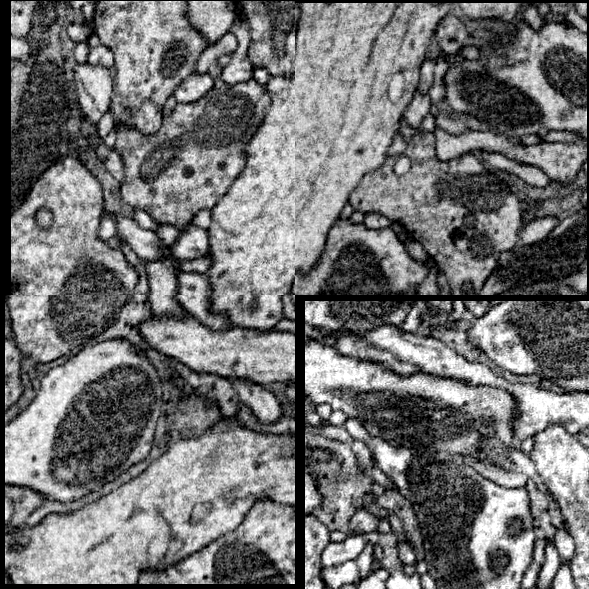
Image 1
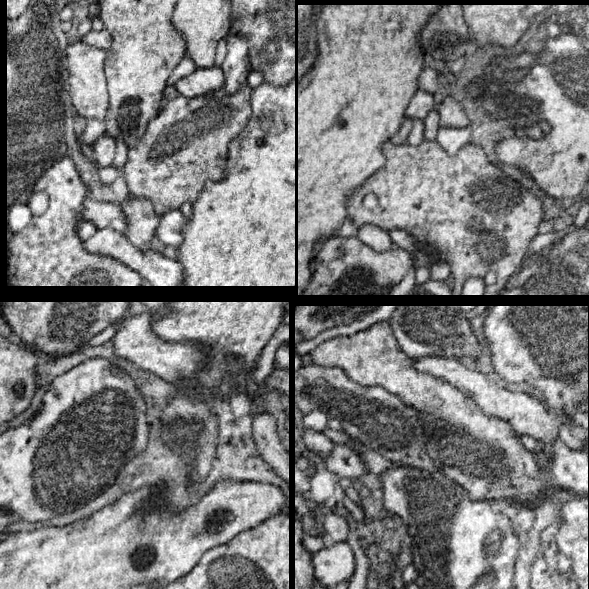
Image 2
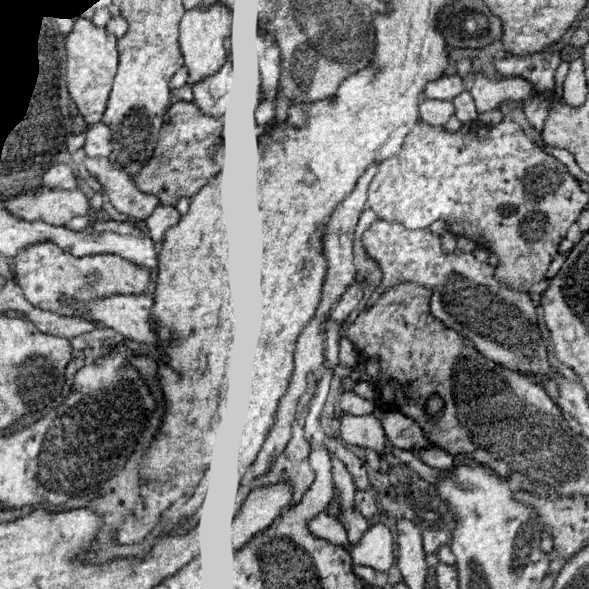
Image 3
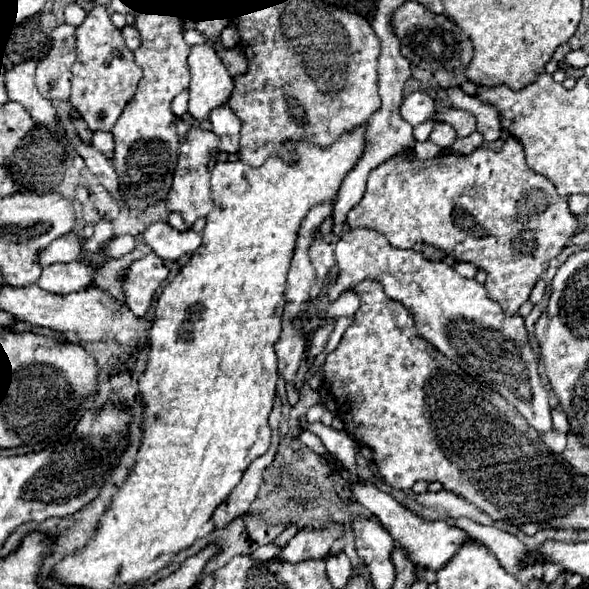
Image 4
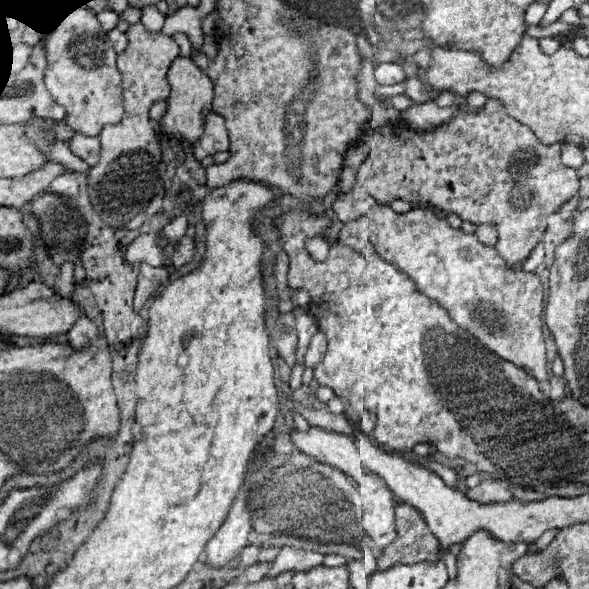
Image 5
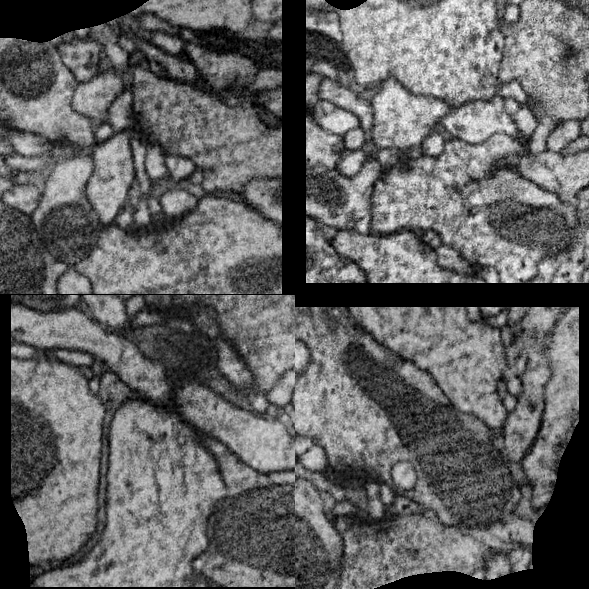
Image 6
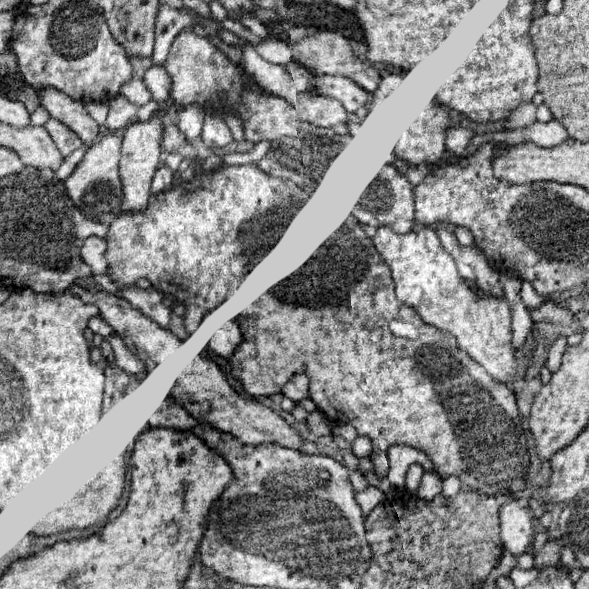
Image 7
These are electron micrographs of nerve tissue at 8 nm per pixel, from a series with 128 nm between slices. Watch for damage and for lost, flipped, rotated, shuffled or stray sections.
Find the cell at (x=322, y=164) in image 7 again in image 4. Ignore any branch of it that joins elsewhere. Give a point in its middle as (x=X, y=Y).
(x=464, y=145)

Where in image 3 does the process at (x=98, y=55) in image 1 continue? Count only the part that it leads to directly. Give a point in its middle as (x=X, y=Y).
(x=118, y=26)

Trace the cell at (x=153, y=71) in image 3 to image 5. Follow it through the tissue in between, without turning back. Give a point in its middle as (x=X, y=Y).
(x=127, y=186)

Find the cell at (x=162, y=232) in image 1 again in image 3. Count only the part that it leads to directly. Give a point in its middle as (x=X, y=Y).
(x=128, y=199)

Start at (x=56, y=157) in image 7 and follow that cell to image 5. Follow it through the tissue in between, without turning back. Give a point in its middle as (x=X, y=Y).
(x=1, y=150)

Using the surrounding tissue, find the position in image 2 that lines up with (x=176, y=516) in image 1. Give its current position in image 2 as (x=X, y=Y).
(x=166, y=528)

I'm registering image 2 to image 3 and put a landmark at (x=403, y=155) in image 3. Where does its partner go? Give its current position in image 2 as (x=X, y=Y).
(x=366, y=171)

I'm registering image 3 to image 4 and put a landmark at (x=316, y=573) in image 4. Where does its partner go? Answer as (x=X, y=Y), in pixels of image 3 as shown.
(x=340, y=554)

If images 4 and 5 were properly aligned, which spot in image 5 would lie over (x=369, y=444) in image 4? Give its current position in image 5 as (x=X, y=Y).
(x=373, y=413)

